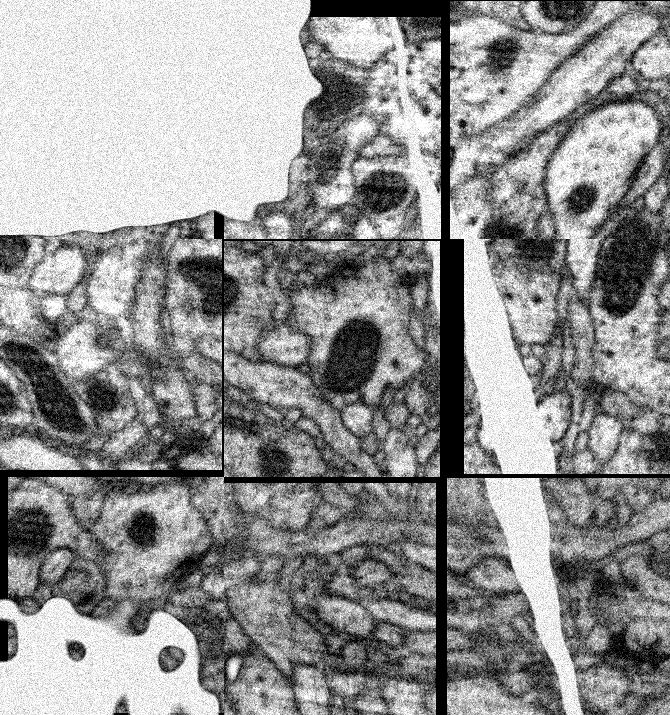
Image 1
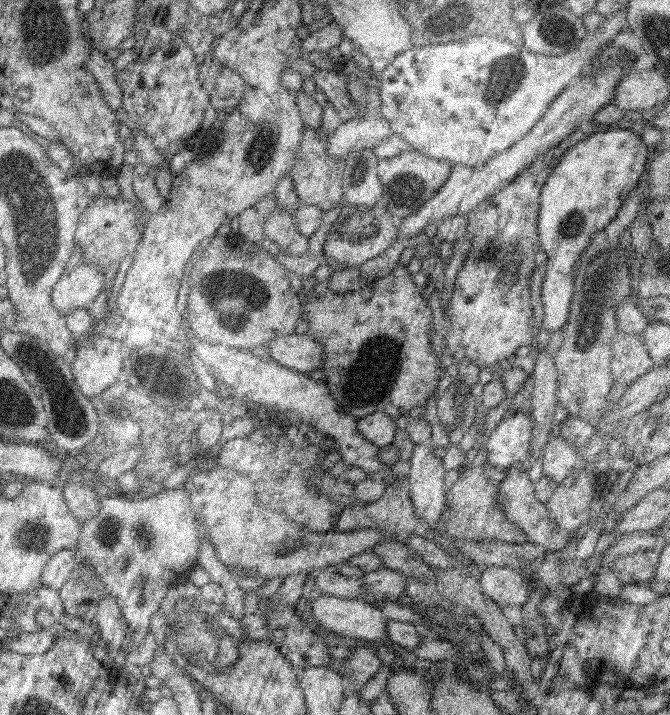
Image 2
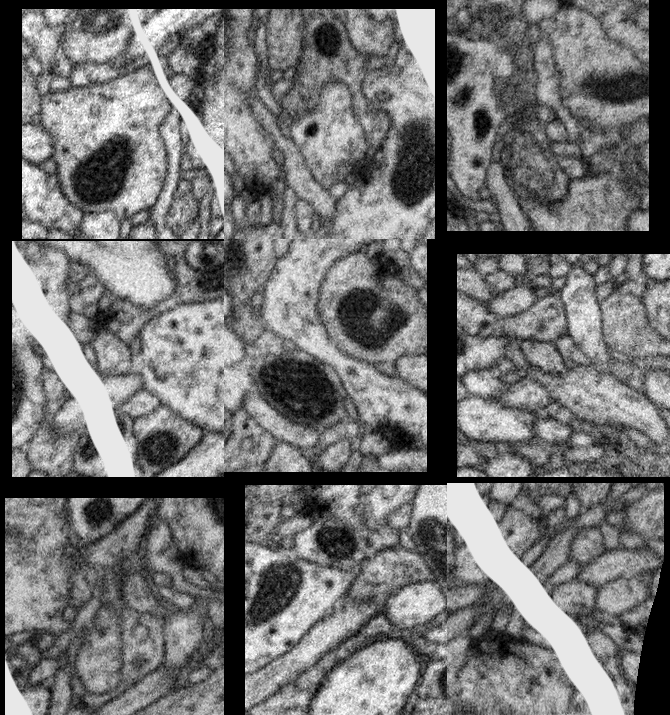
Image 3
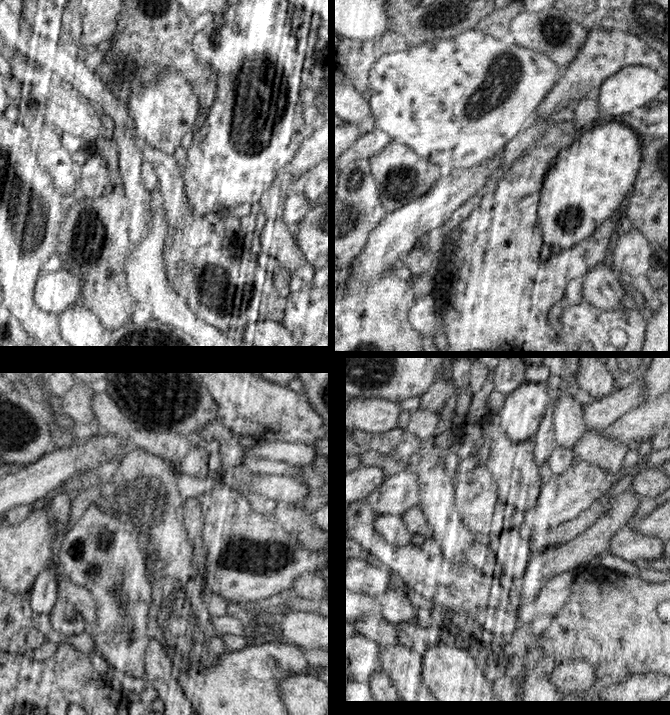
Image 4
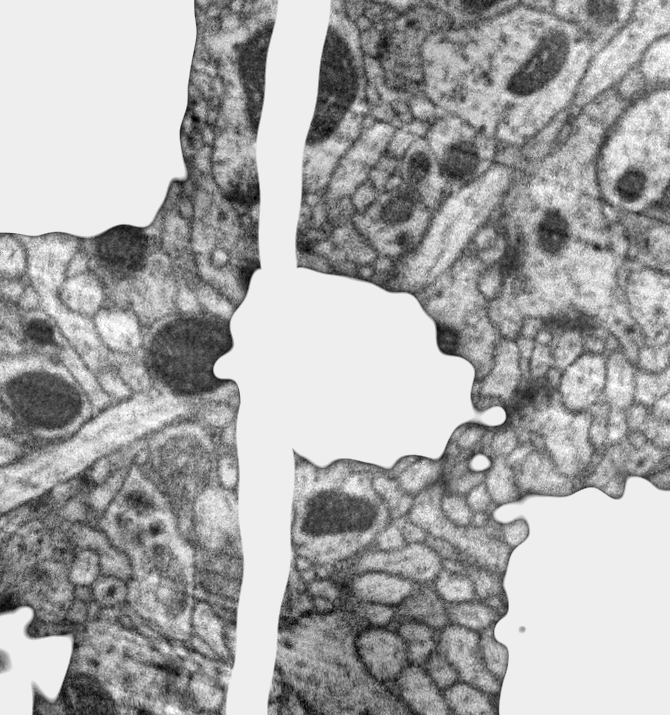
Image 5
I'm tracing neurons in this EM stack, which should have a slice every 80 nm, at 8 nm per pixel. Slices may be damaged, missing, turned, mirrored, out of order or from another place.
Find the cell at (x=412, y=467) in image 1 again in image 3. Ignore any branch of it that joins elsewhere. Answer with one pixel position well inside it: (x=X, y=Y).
(x=585, y=317)

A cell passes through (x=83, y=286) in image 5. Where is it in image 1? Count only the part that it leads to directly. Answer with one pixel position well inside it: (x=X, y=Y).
(x=58, y=275)

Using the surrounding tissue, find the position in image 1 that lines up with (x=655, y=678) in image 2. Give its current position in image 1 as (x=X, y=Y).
(x=669, y=651)

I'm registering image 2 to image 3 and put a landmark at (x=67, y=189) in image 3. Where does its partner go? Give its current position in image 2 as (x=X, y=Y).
(x=331, y=394)

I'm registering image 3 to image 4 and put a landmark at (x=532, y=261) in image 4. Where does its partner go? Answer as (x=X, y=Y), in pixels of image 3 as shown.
(x=59, y=551)

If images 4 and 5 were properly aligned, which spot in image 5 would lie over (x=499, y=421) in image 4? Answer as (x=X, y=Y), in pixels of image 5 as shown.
(x=558, y=399)

